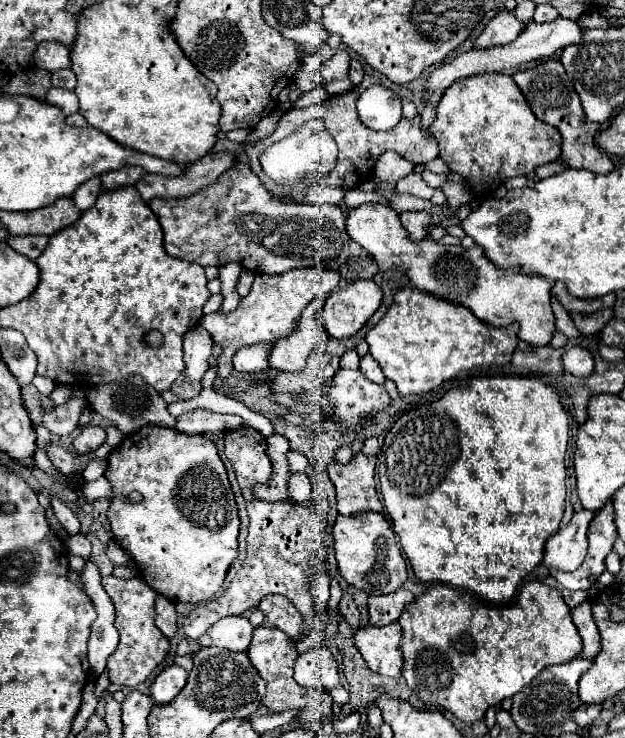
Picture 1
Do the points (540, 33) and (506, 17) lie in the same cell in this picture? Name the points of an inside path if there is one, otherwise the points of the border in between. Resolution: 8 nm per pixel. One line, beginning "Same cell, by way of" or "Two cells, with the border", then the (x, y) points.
Two cells, with the border (474, 49), (489, 49), (510, 44), (517, 39), (517, 36), (519, 36), (526, 25)

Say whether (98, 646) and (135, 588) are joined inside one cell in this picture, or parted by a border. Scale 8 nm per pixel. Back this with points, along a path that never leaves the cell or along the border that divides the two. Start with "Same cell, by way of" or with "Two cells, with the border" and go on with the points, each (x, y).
Two cells, with the border (102, 578), (101, 582), (115, 605), (116, 620), (114, 625), (119, 633), (117, 649), (109, 656), (106, 666)

